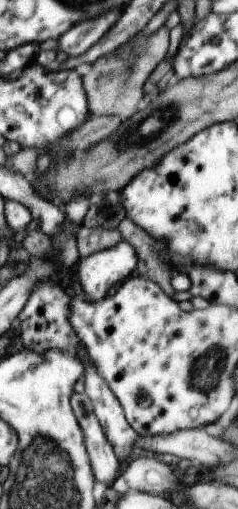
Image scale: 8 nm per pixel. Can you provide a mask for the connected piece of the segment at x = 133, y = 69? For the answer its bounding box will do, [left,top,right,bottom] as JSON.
[81,24,168,121]

